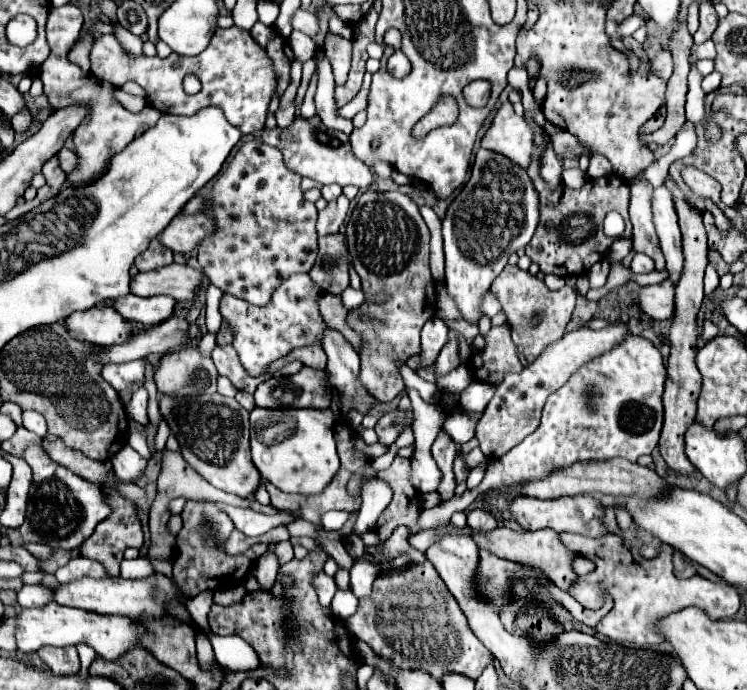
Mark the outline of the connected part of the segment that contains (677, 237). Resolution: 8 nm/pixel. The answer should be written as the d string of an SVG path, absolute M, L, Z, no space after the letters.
M659 187L653 193L653 221L655 221L655 229L661 241L661 249L667 261L667 273L669 273L669 281L673 285L677 285L677 281L681 279L683 273L683 247L681 247L681 233L679 233L679 223L677 223L677 215L675 215L675 207L673 207L673 199L671 193L667 191L667 187Z

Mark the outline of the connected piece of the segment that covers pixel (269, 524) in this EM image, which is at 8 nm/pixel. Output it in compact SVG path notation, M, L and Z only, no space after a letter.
M217 501L215 505L219 509L223 509L233 519L235 529L243 531L247 537L259 537L277 525L285 525L285 523L291 523L297 519L297 515L287 513L287 511L283 511L283 513L279 511L277 515L263 515L259 511L253 511L251 507L243 509L243 507L233 507L233 505L227 505L221 501Z

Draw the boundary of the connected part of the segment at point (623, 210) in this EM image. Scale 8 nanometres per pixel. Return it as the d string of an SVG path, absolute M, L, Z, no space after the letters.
M531 113L525 114L525 121L529 123L529 127L533 129L533 143L535 143L535 155L531 157L531 165L527 169L535 191L539 193L539 201L541 201L541 221L539 227L531 239L531 243L527 245L525 253L531 257L533 263L539 265L539 269L547 275L559 275L559 277L577 277L577 275L585 275L597 261L607 257L607 251L611 247L611 243L615 241L615 237L607 237L603 233L603 219L609 211L619 211L619 215L625 219L625 231L621 237L631 237L631 223L629 223L629 215L627 215L627 207L629 207L629 185L627 181L617 175L609 175L609 177L599 177L599 179L589 179L585 181L585 185L581 189L567 189L563 183L557 185L555 189L547 187L547 183L541 179L541 155L545 151L545 145L549 143L543 127L539 127L533 121Z

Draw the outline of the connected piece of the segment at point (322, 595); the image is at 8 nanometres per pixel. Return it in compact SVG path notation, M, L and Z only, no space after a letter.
M319 573L319 575L313 579L313 583L315 583L315 589L317 589L319 603L323 603L323 607L329 607L333 595L337 593L335 579L333 579L333 577L327 577L325 573Z

